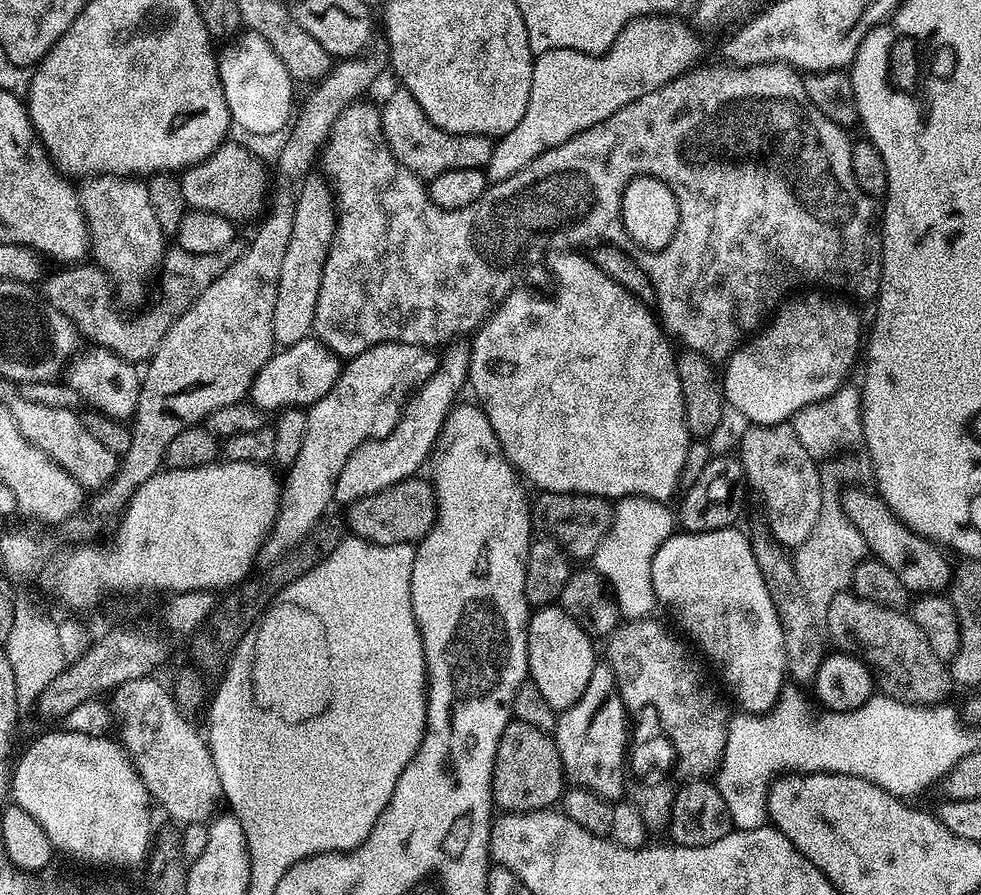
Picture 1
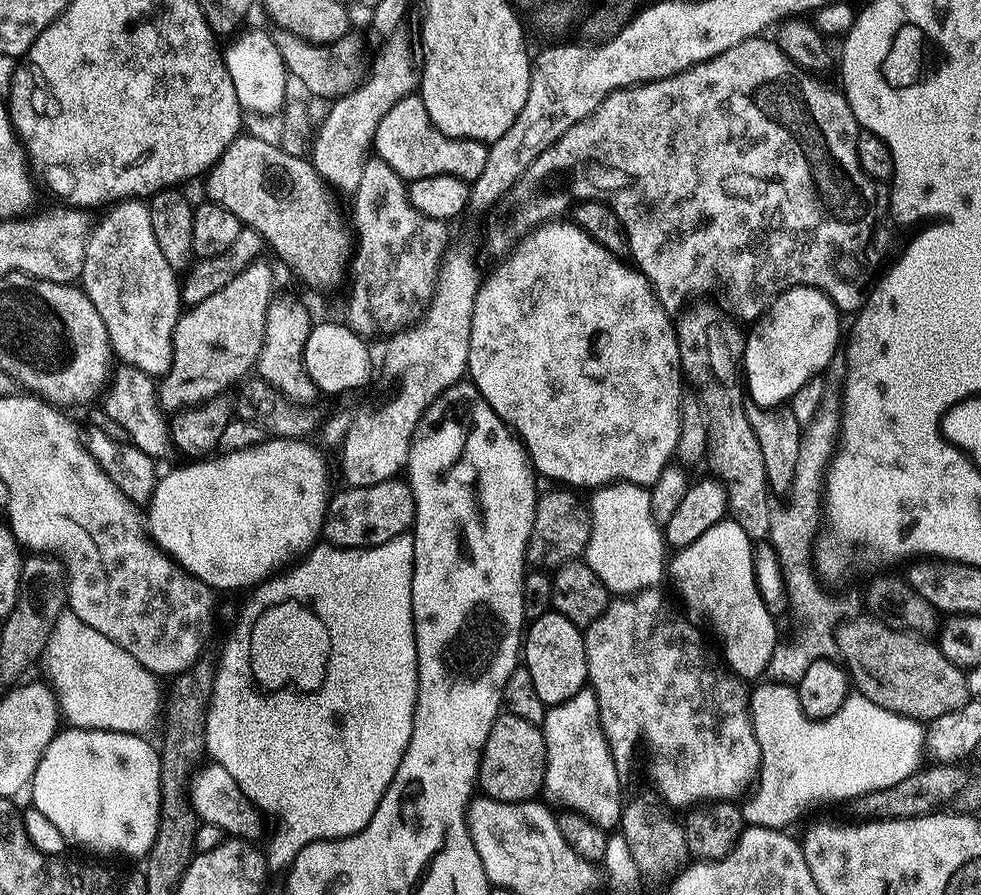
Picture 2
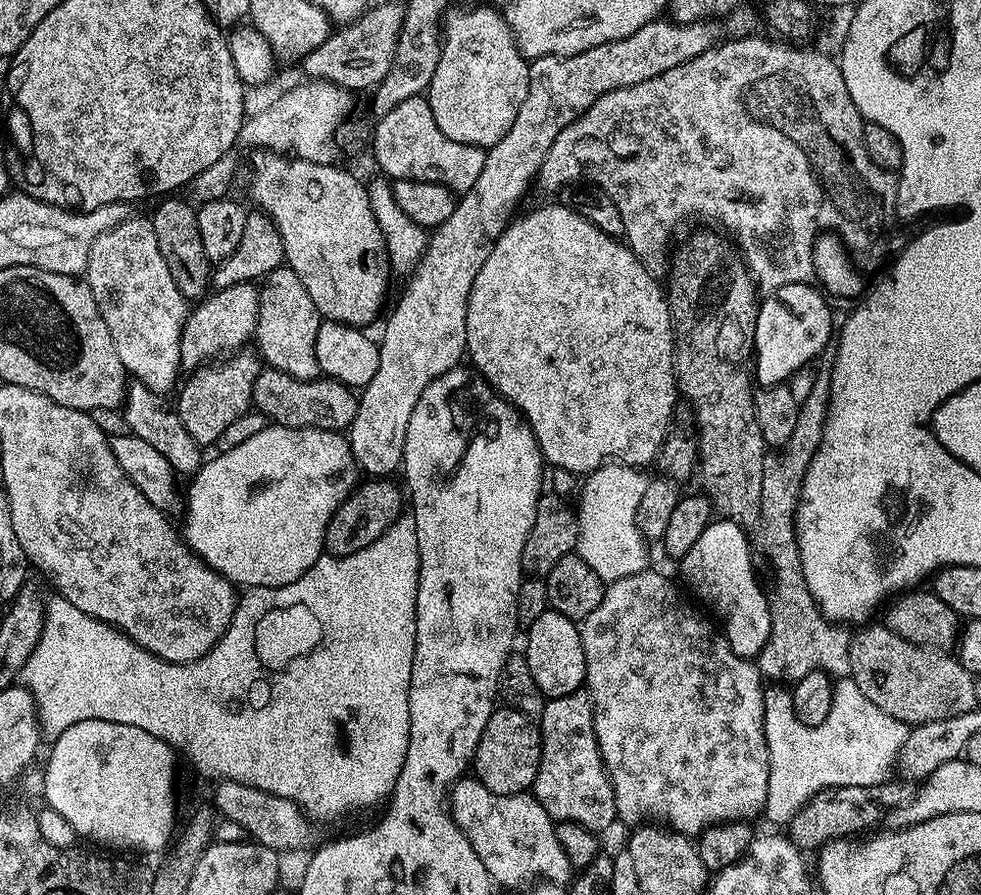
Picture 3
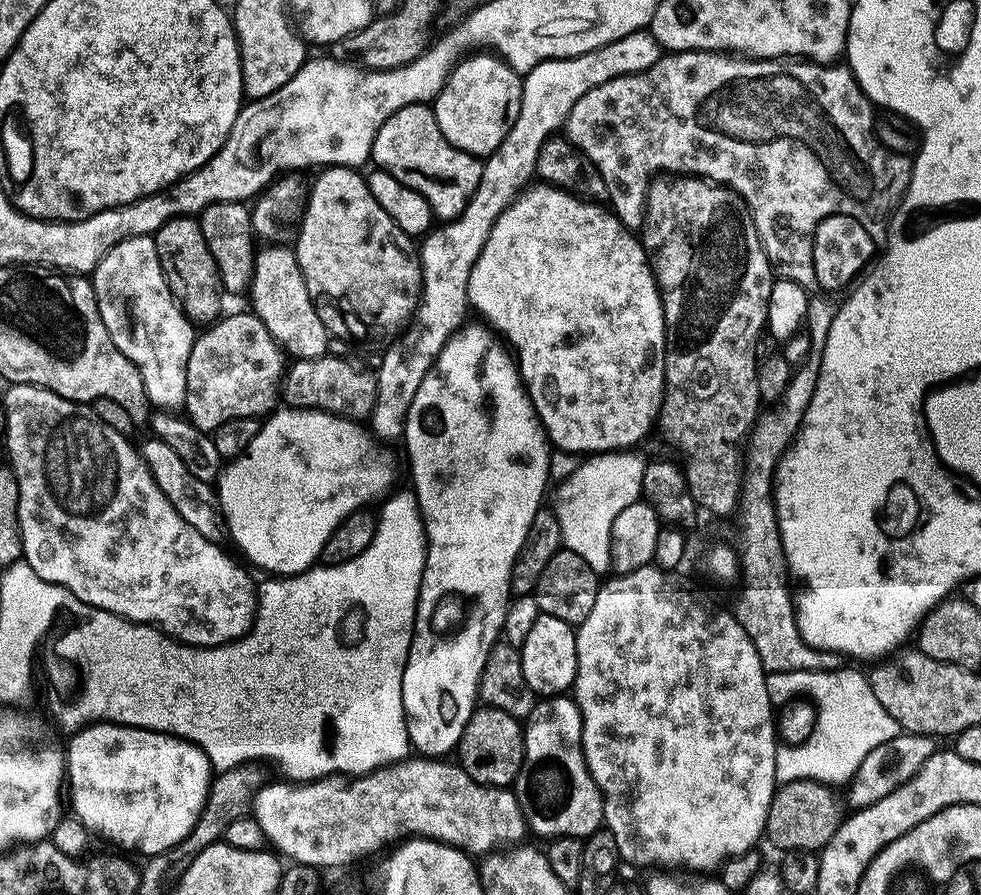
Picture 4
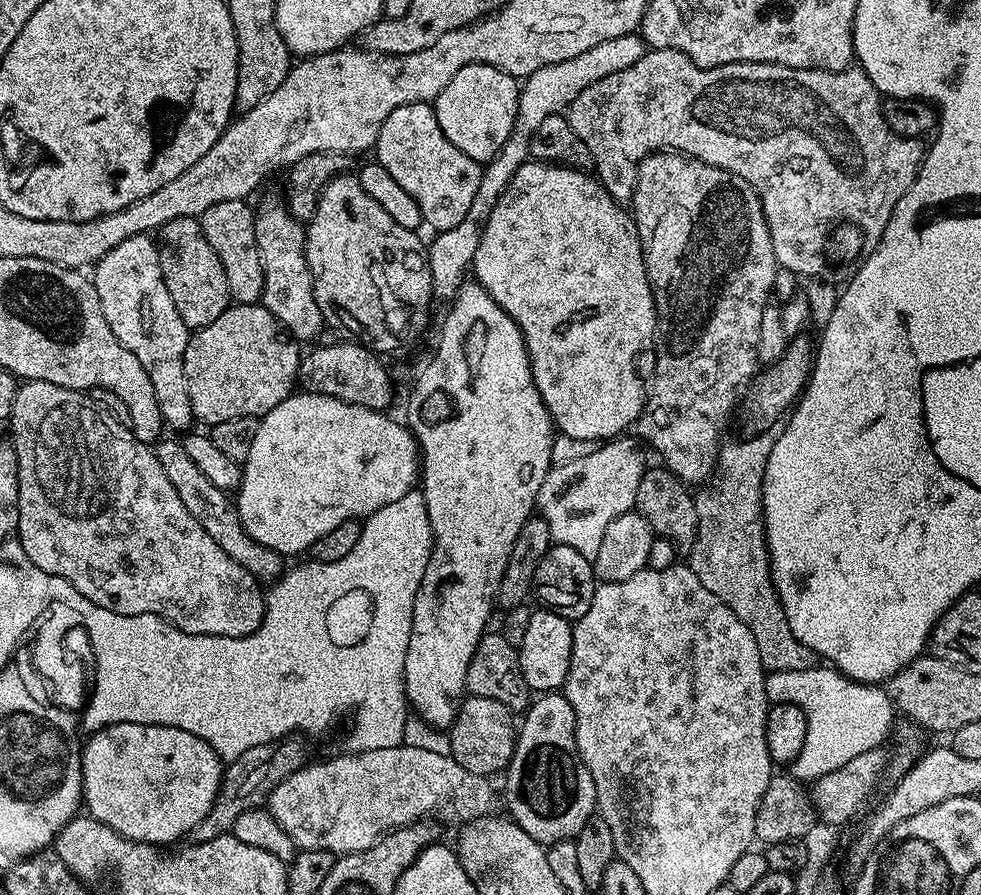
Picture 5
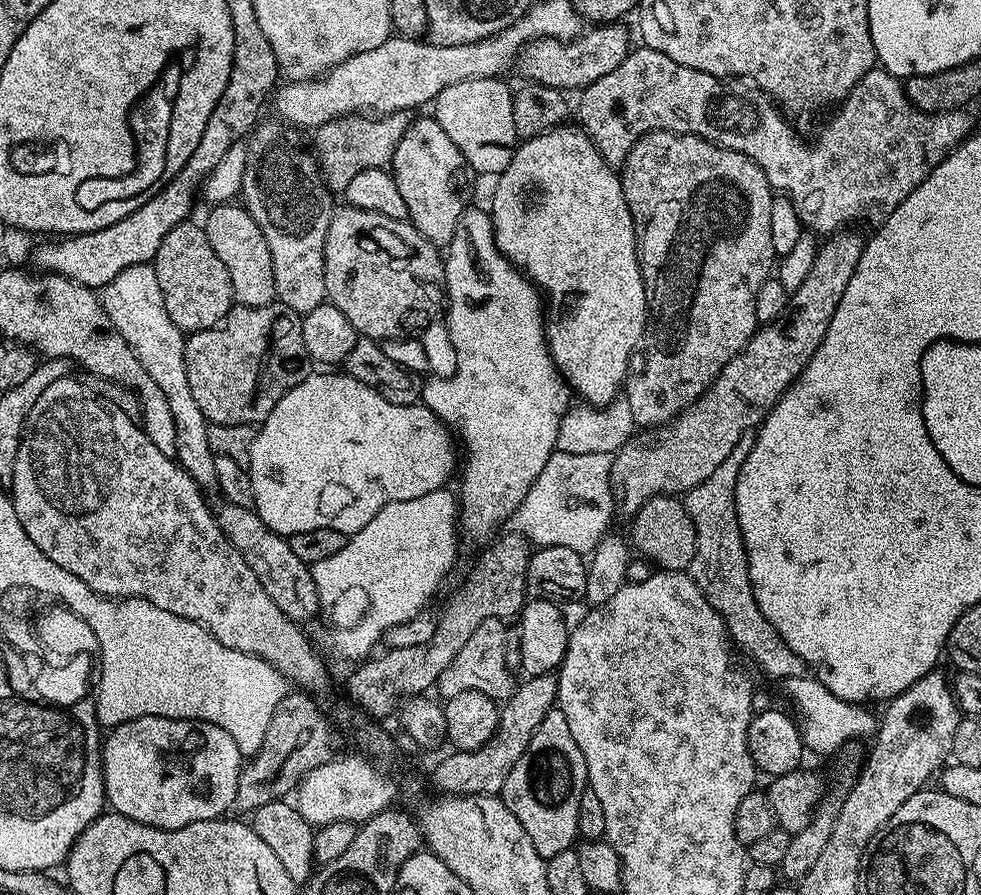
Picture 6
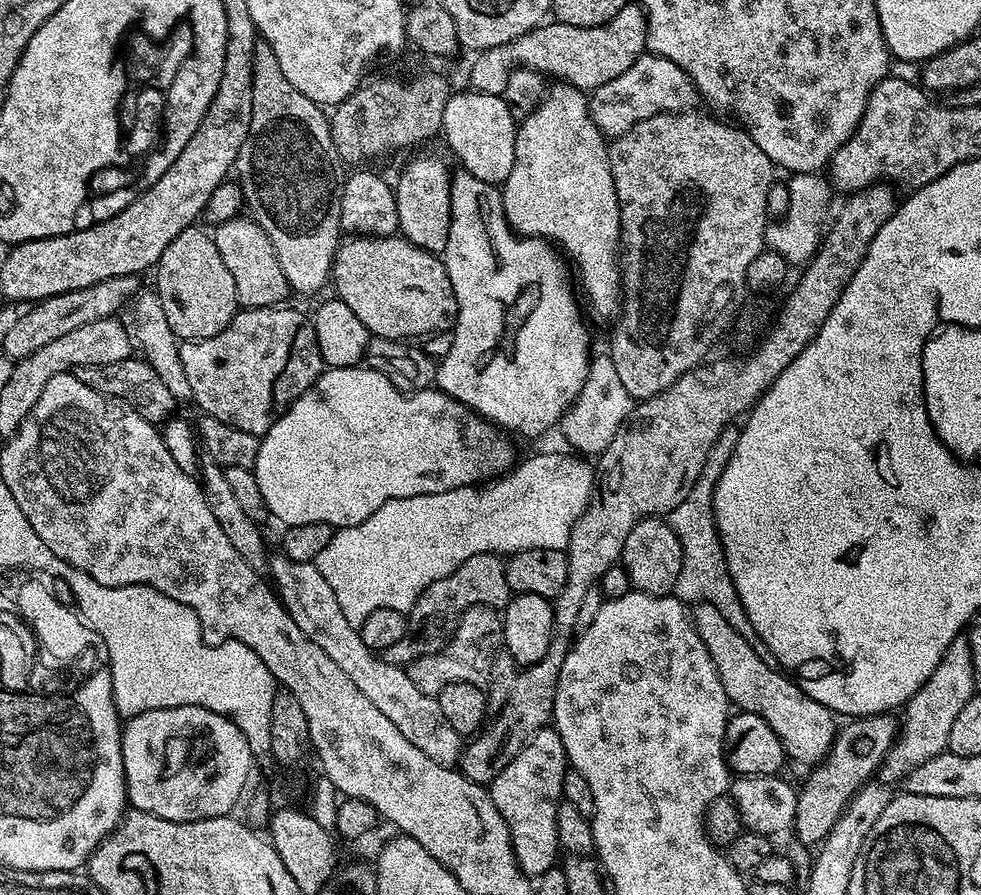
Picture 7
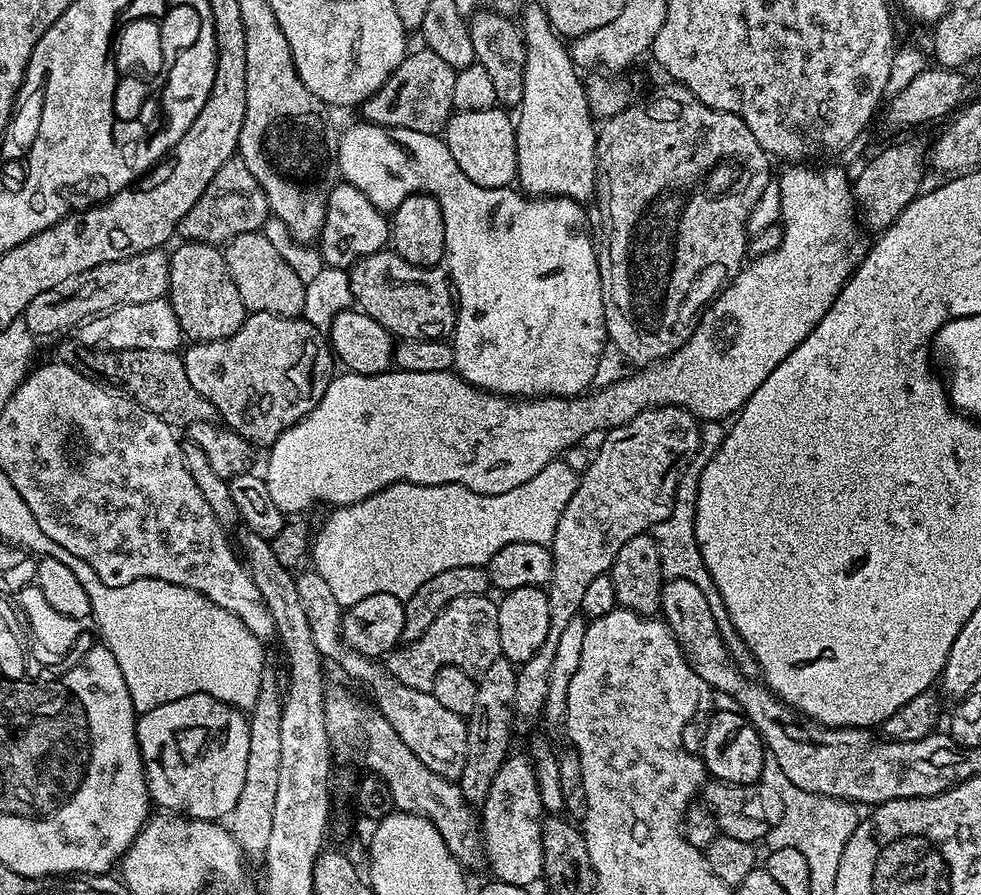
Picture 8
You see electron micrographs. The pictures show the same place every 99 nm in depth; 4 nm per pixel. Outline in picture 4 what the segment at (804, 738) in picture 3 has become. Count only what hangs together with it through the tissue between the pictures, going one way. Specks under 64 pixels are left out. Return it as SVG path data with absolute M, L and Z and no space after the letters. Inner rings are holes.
M841 666L829 672L769 672L766 690L773 702L807 697L816 705L814 734L801 744L781 743L776 749L776 778L780 784L795 780L818 780L821 784L847 785L862 766L866 754L900 735L901 729L874 698L870 682L863 671Z

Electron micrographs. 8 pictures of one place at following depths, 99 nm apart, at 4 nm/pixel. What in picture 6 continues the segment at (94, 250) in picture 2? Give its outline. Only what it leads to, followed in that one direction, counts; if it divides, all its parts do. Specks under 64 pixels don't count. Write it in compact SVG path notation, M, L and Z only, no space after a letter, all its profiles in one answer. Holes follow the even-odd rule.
M152 264L130 266L118 274L102 289L104 313L110 318L114 330L122 334L124 341L134 350L138 362L158 382L162 394L166 394L166 402L174 414L174 430L178 433L175 461L184 469L190 478L200 485L201 489L215 489L216 474L214 462L217 455L212 451L208 437L208 420L198 407L197 400L190 390L190 378L186 378L186 362L184 361L185 333L180 331L174 322L170 322L170 314L166 314L166 302L162 302L162 290L158 286L158 274Z

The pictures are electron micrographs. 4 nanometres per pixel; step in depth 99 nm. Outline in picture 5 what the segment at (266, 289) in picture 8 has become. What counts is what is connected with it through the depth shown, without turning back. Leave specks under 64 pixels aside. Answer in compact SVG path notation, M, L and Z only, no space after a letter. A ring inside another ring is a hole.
M248 200L218 202L198 217L202 234L206 234L206 242L210 242L214 254L218 254L218 262L222 262L222 270L226 270L228 298L232 304L258 304L264 294L264 271L256 241L256 218L253 205L250 205Z

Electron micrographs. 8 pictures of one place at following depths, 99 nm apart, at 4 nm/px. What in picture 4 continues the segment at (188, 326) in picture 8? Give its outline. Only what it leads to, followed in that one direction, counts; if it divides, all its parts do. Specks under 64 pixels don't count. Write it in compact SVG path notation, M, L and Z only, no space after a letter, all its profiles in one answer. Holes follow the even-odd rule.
M196 216L170 218L155 232L154 239L164 277L184 315L196 326L212 324L222 312L222 289L218 266L214 262L214 254L210 254L210 246L206 246L206 238L202 238L199 219Z

